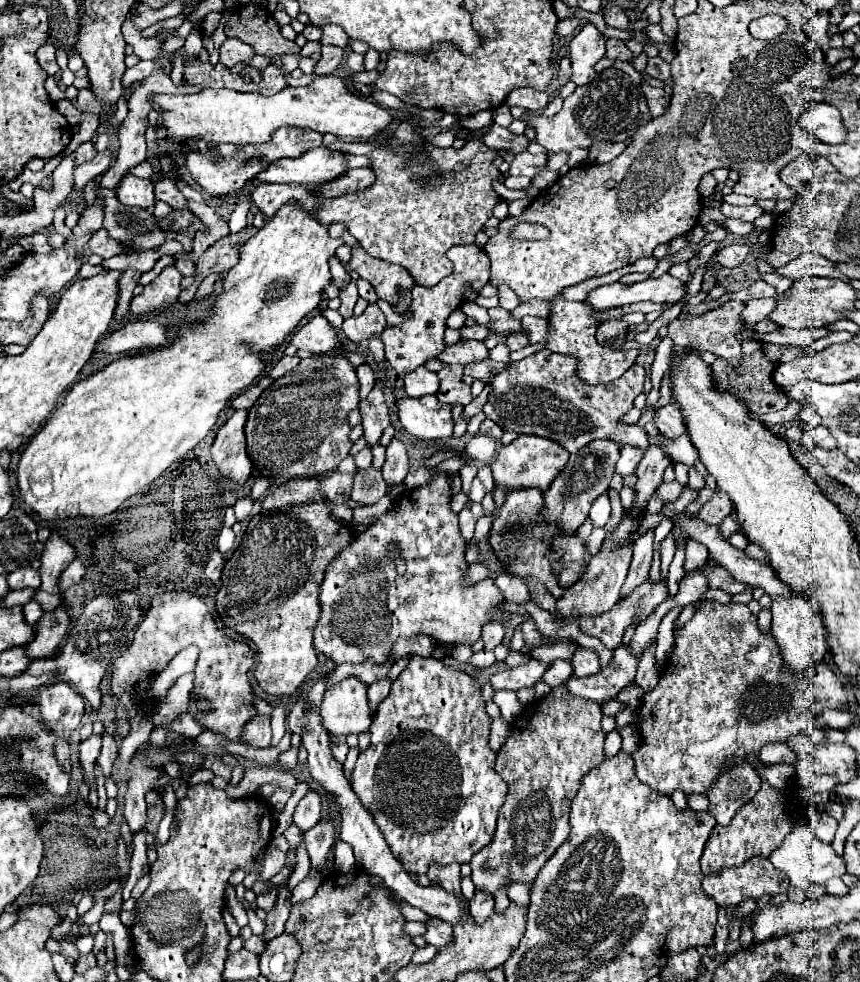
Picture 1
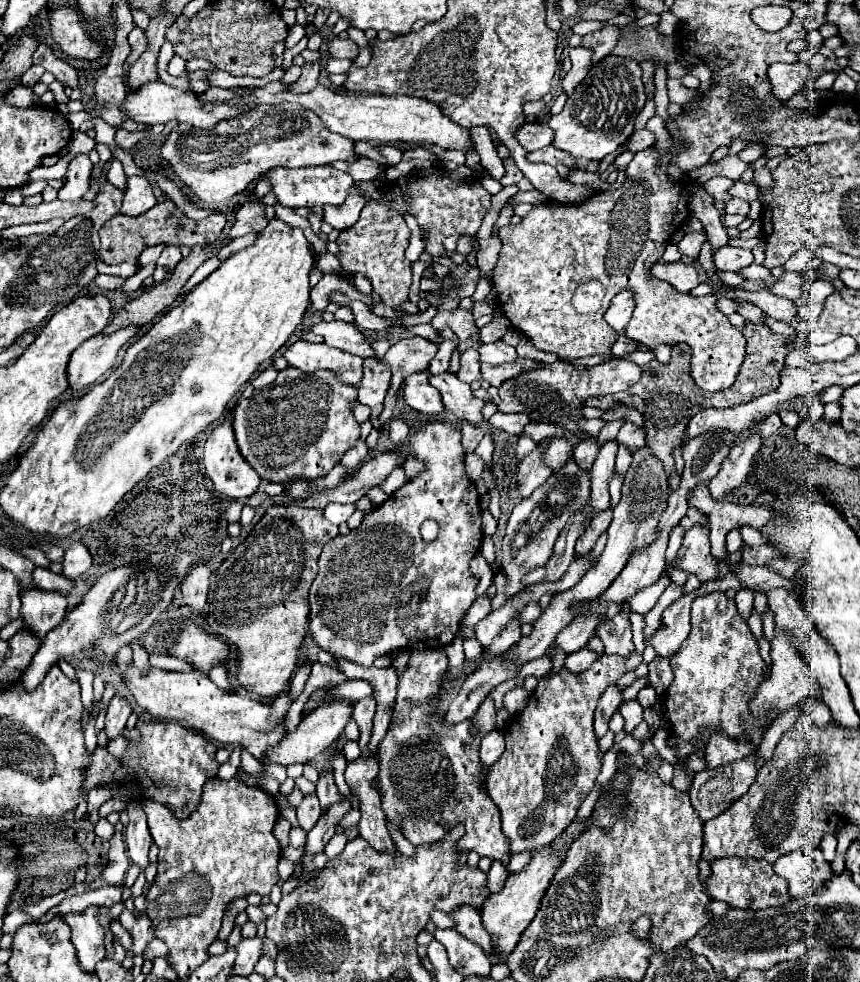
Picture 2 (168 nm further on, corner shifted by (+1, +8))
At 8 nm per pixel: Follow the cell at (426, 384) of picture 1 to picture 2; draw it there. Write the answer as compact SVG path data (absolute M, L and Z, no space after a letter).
M445 372L439 376L431 376L431 384L441 392L443 404L457 418L465 418L467 422L481 424L483 422L483 406L485 400L475 398L469 384L459 382L457 376Z

